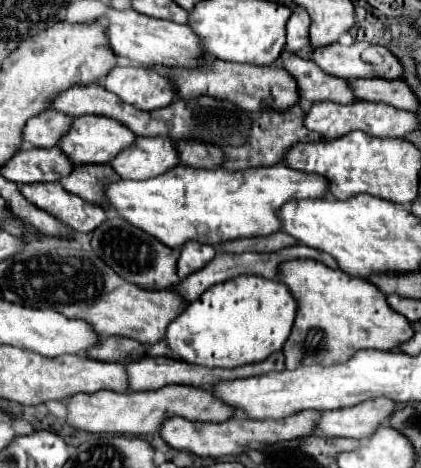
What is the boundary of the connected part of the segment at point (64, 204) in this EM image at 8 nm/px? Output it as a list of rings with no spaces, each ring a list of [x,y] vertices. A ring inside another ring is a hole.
[[[59,182],[21,184],[19,192],[37,208],[55,216],[75,232],[93,232],[107,216],[101,206],[89,204],[63,190]]]

